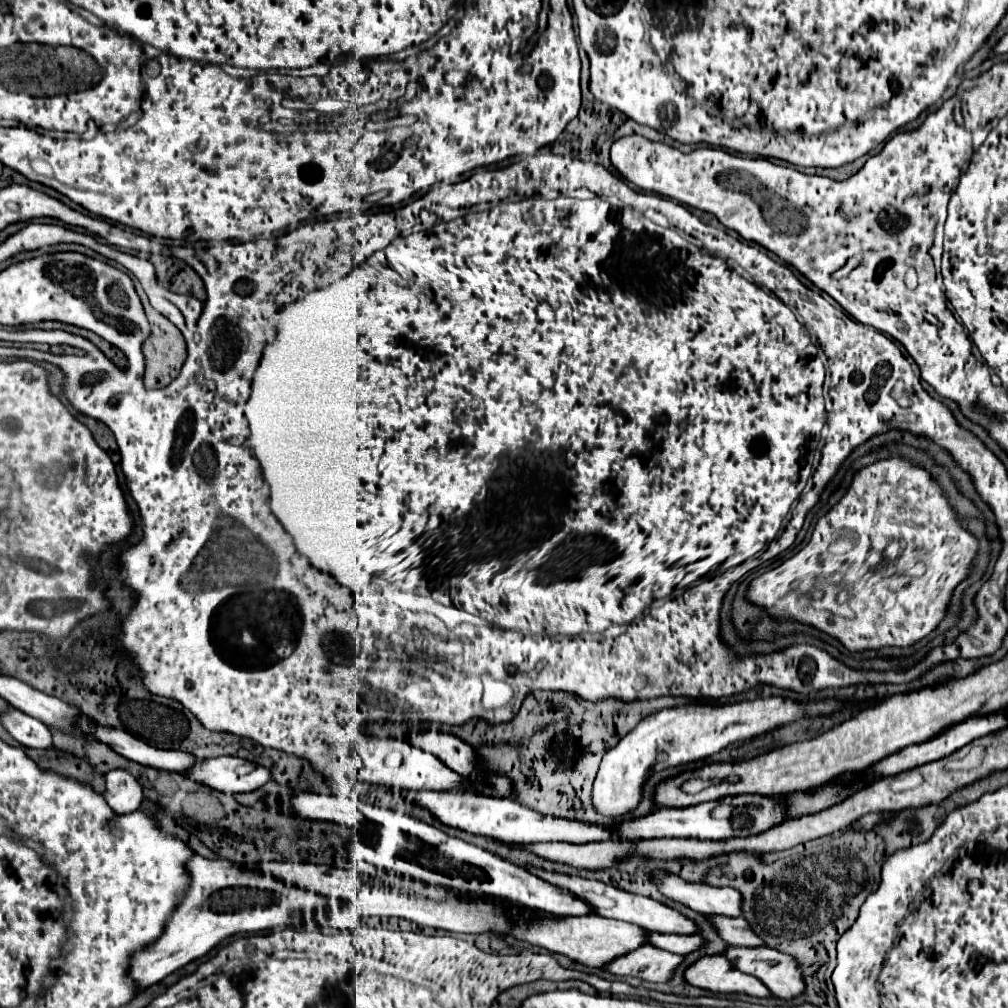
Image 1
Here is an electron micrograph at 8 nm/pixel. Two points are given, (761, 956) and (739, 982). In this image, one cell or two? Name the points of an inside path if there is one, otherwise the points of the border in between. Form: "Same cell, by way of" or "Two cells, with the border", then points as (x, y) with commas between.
Two cells, with the border (729, 957), (736, 969), (739, 969), (742, 973), (753, 975), (756, 979), (760, 979), (773, 995)

